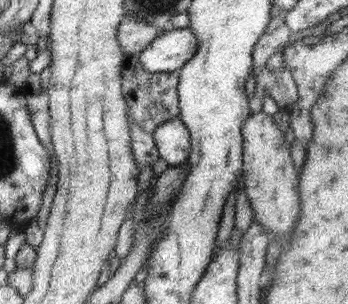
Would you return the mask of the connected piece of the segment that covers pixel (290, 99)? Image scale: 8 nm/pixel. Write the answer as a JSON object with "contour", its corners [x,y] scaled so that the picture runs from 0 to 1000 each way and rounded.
{"contour":[[[761,217],[733,240],[733,263],[733,306],[713,332],[724,372],[750,365],[761,313],[779,316],[805,359],[833,359],[853,339],[859,322],[853,280],[819,220],[773,234]]]}

